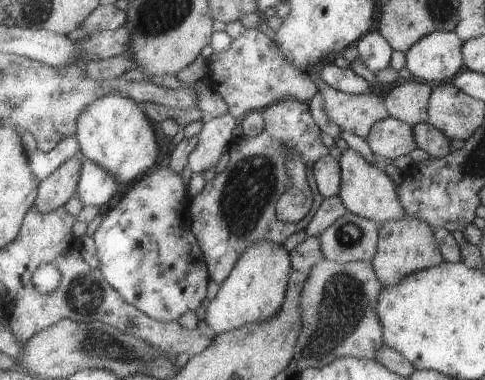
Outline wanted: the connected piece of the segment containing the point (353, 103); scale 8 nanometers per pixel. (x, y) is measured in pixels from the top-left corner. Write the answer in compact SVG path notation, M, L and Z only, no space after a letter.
M316 68L307 69L305 73L321 93L327 117L341 131L365 138L373 123L388 117L384 100L379 95L373 92L361 95L337 92L322 82Z

